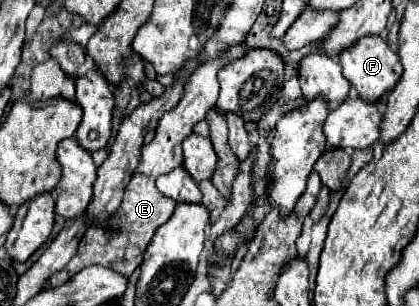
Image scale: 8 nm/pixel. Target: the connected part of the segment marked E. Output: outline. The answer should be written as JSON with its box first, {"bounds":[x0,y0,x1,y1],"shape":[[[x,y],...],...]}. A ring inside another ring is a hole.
{"bounds":[49,42,249,286],"shape":[[[245,42],[235,44],[235,46],[227,46],[215,58],[211,58],[209,62],[195,68],[195,72],[189,76],[189,80],[183,86],[183,98],[179,100],[179,104],[173,110],[165,112],[163,118],[159,120],[159,124],[155,128],[157,134],[155,134],[153,142],[143,144],[139,166],[133,172],[133,178],[131,178],[129,186],[125,188],[125,198],[123,198],[119,210],[115,212],[115,216],[107,218],[99,226],[91,226],[83,234],[83,238],[79,242],[79,248],[77,248],[77,254],[71,258],[71,262],[65,266],[65,270],[57,272],[53,276],[53,280],[49,280],[51,286],[61,286],[69,278],[73,278],[79,270],[83,270],[87,266],[95,266],[95,264],[117,270],[121,274],[133,274],[135,272],[135,268],[143,262],[143,254],[145,254],[153,234],[157,232],[157,228],[161,224],[165,224],[171,218],[171,214],[173,214],[173,210],[177,206],[175,200],[167,198],[165,194],[161,194],[157,190],[155,180],[161,174],[169,174],[173,168],[183,164],[183,150],[181,150],[183,138],[193,134],[195,124],[205,120],[209,110],[213,110],[215,104],[217,104],[217,94],[219,94],[217,74],[219,74],[219,70],[225,68],[227,64],[235,62],[237,58],[243,58],[247,52],[249,52],[249,48],[247,48]]]}

